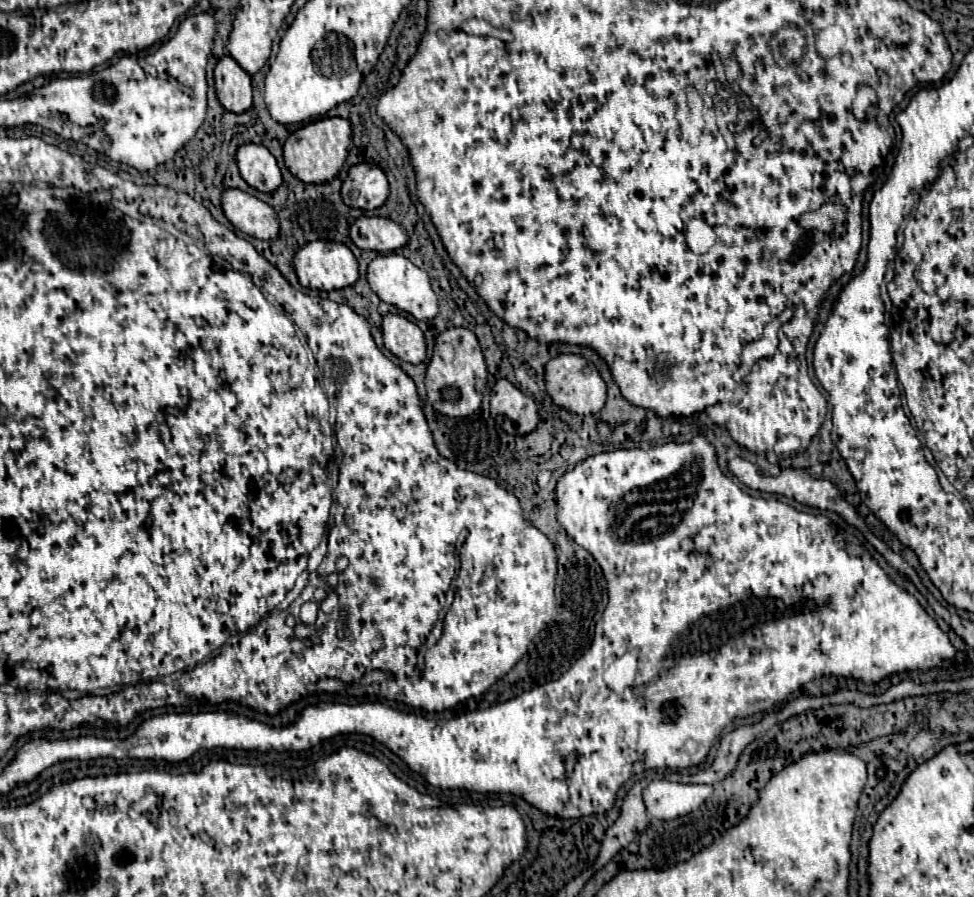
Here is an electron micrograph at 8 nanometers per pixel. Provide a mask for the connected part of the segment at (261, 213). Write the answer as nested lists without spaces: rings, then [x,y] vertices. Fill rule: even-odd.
[[[225,190],[223,210],[235,228],[253,238],[275,240],[279,236],[279,218],[275,210],[247,192]]]

